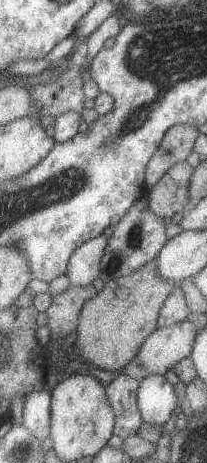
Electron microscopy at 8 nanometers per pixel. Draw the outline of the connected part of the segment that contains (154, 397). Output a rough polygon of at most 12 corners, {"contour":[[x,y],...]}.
{"contour":[[164,375],[141,382],[139,404],[146,422],[166,425],[178,405]]}

